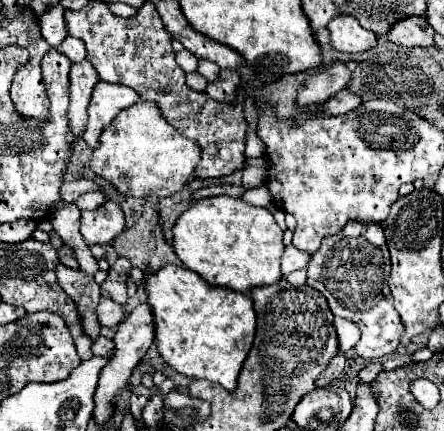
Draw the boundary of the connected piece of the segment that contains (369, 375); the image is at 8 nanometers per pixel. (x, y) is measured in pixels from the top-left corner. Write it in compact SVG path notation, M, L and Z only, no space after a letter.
M372 362L360 370L358 378L361 378L363 382L373 382L379 372L383 372L382 365L378 362Z

